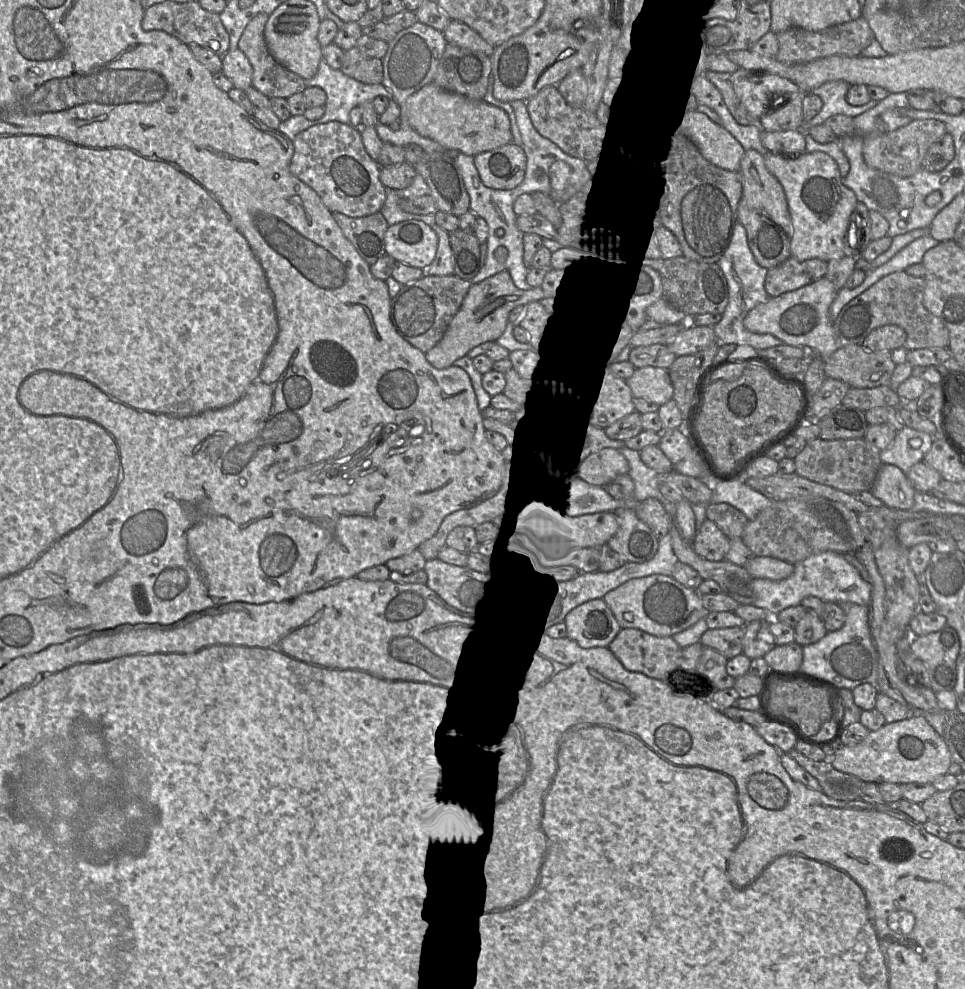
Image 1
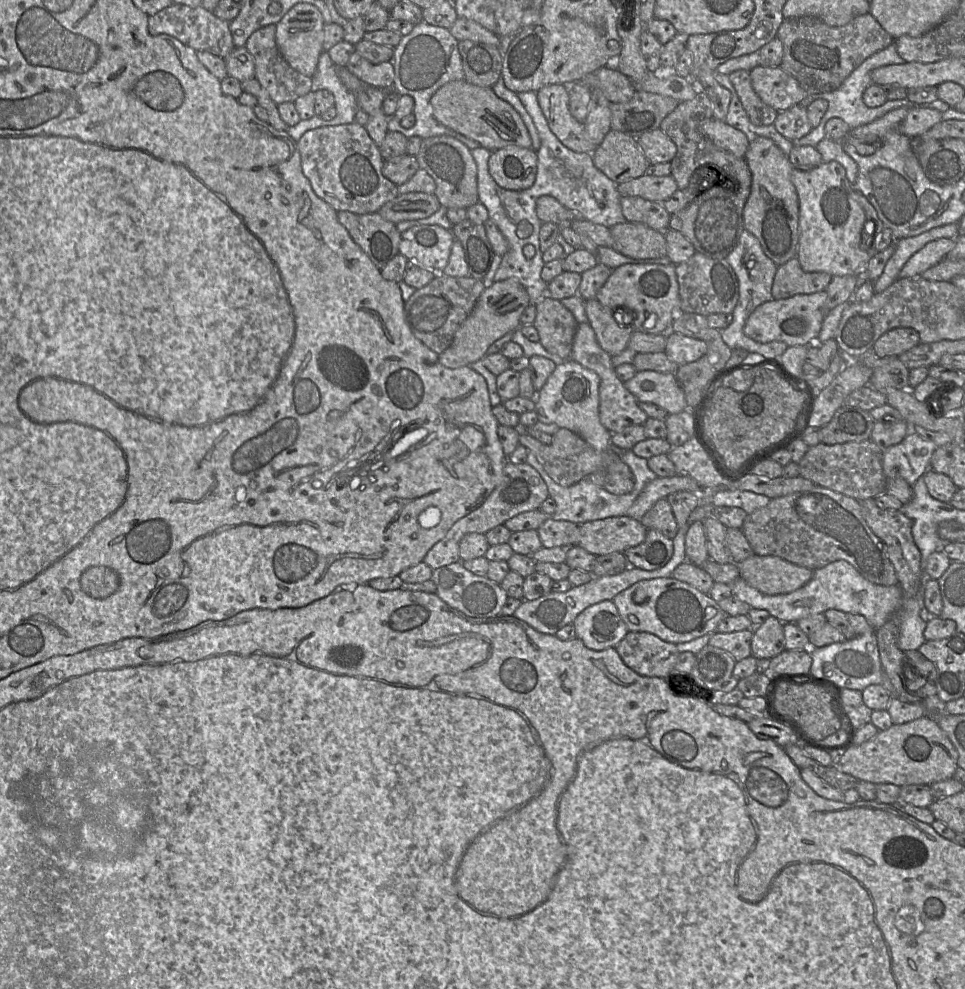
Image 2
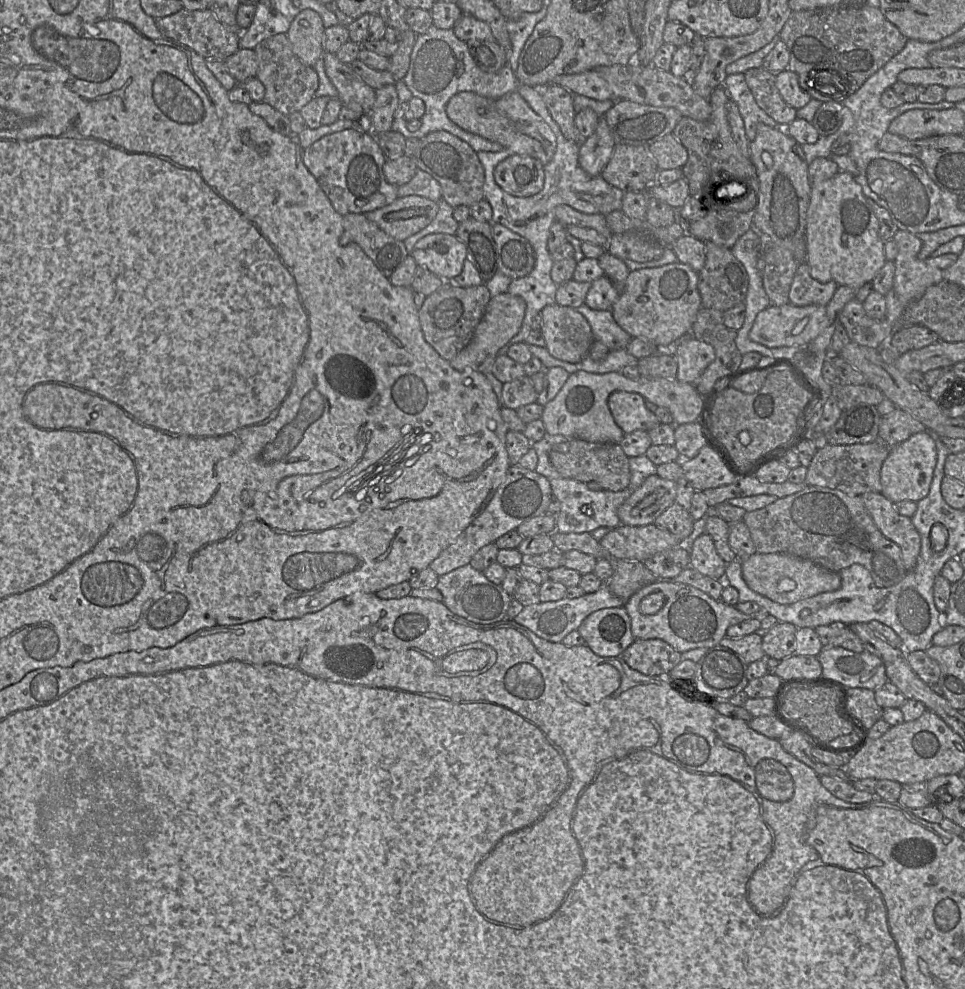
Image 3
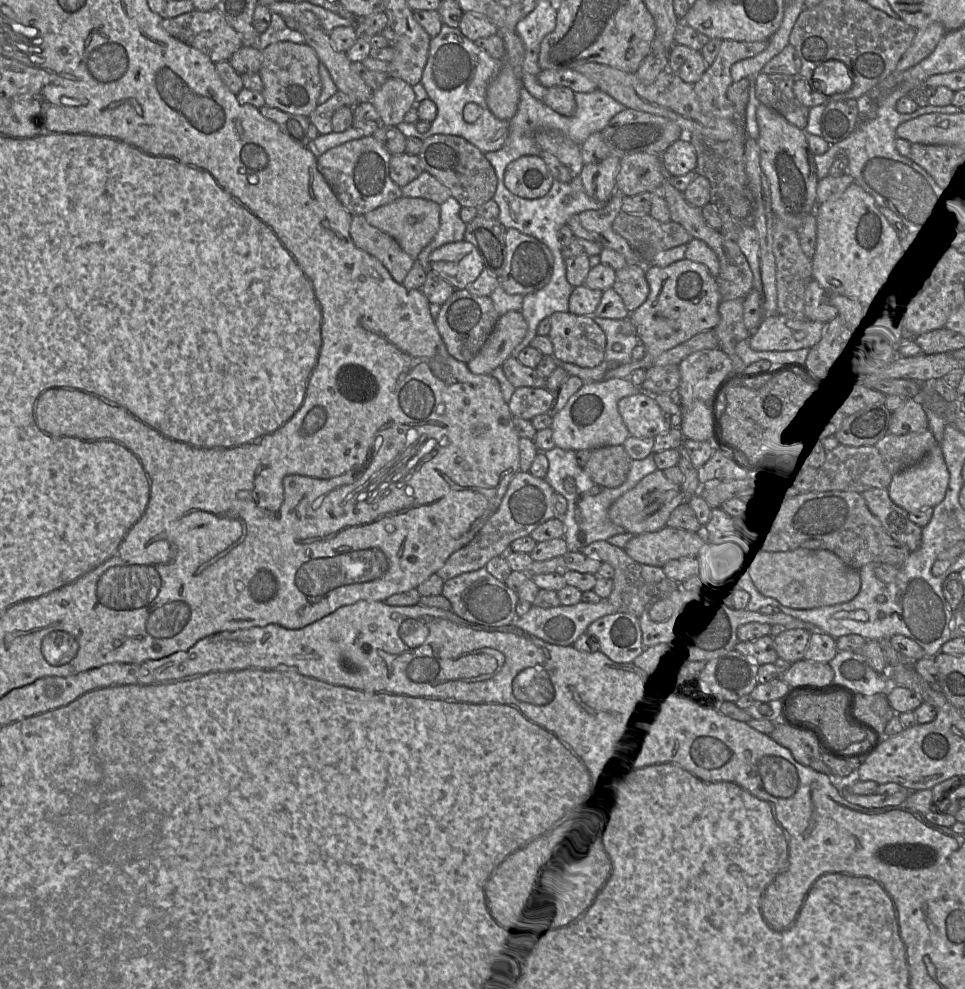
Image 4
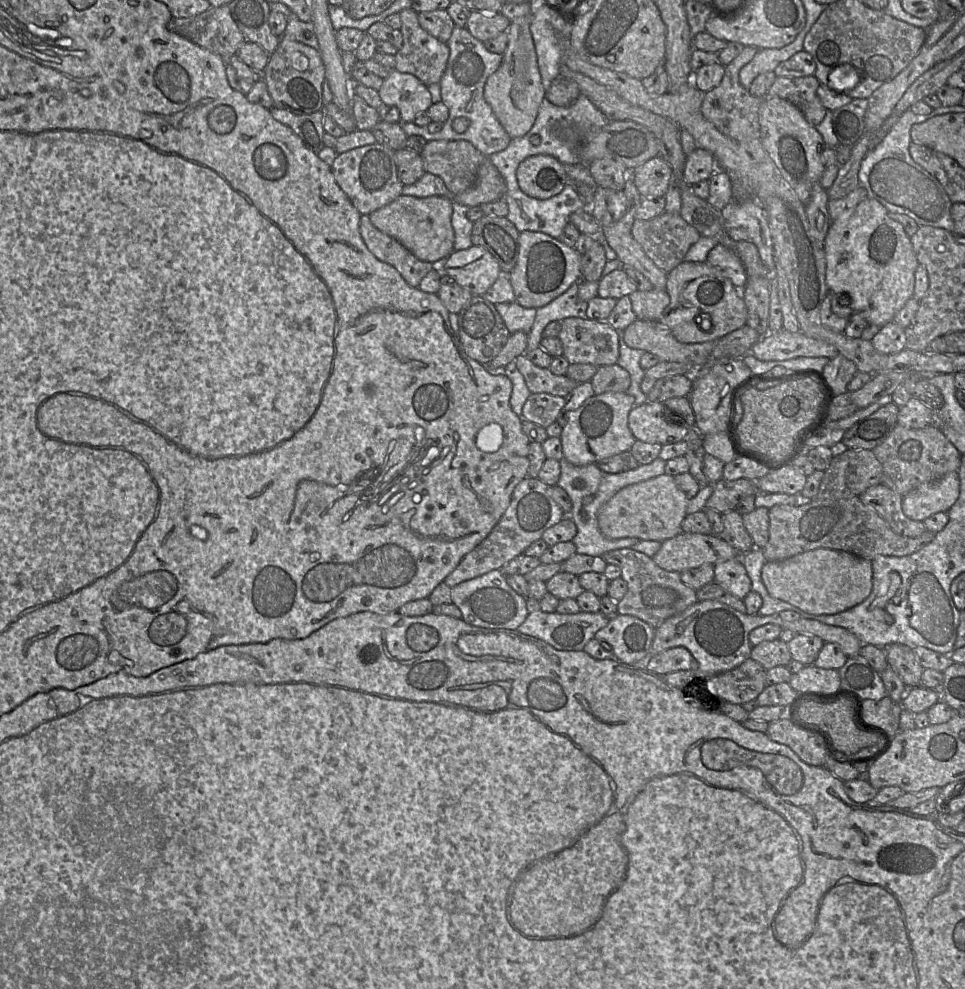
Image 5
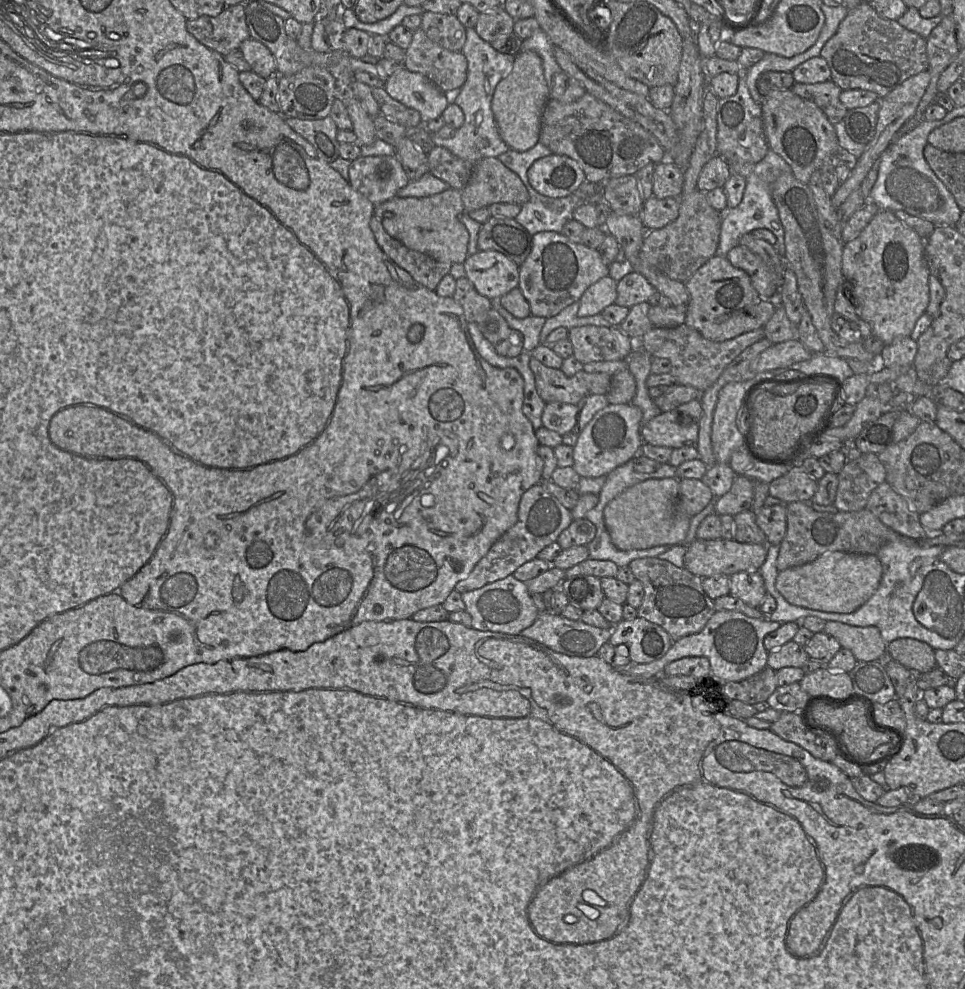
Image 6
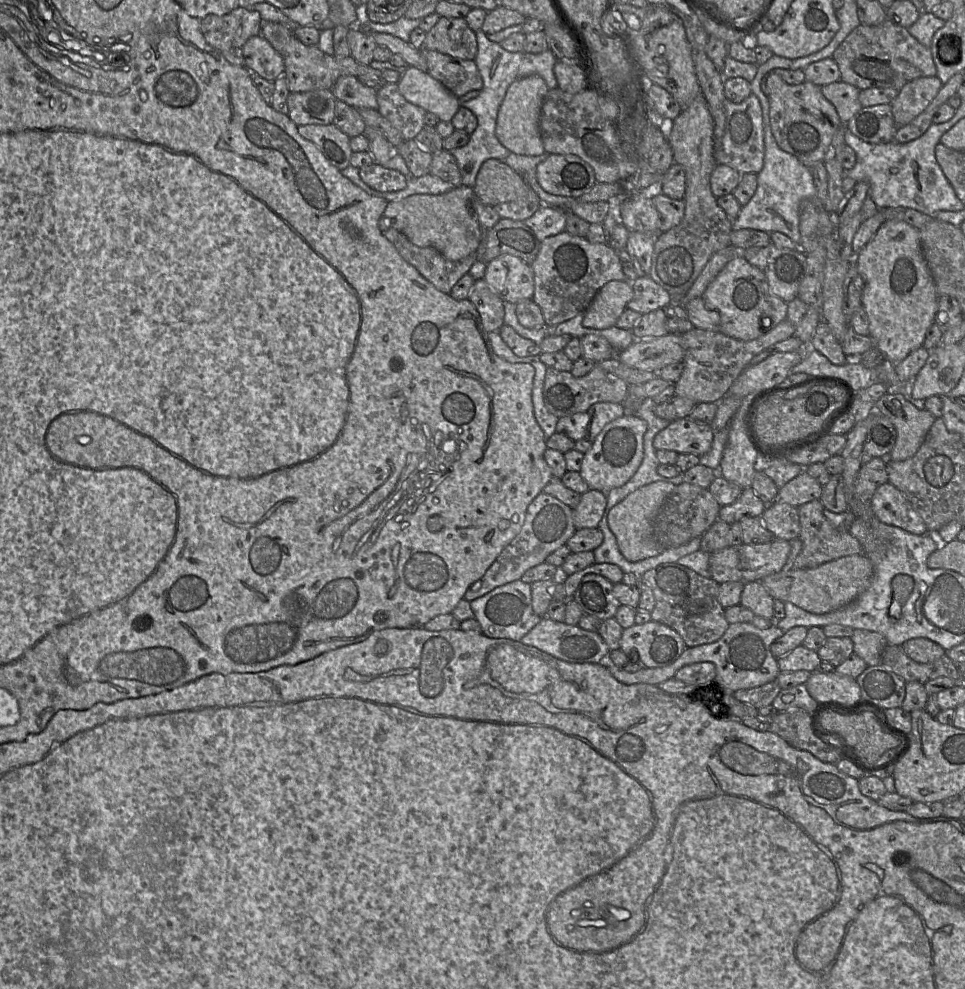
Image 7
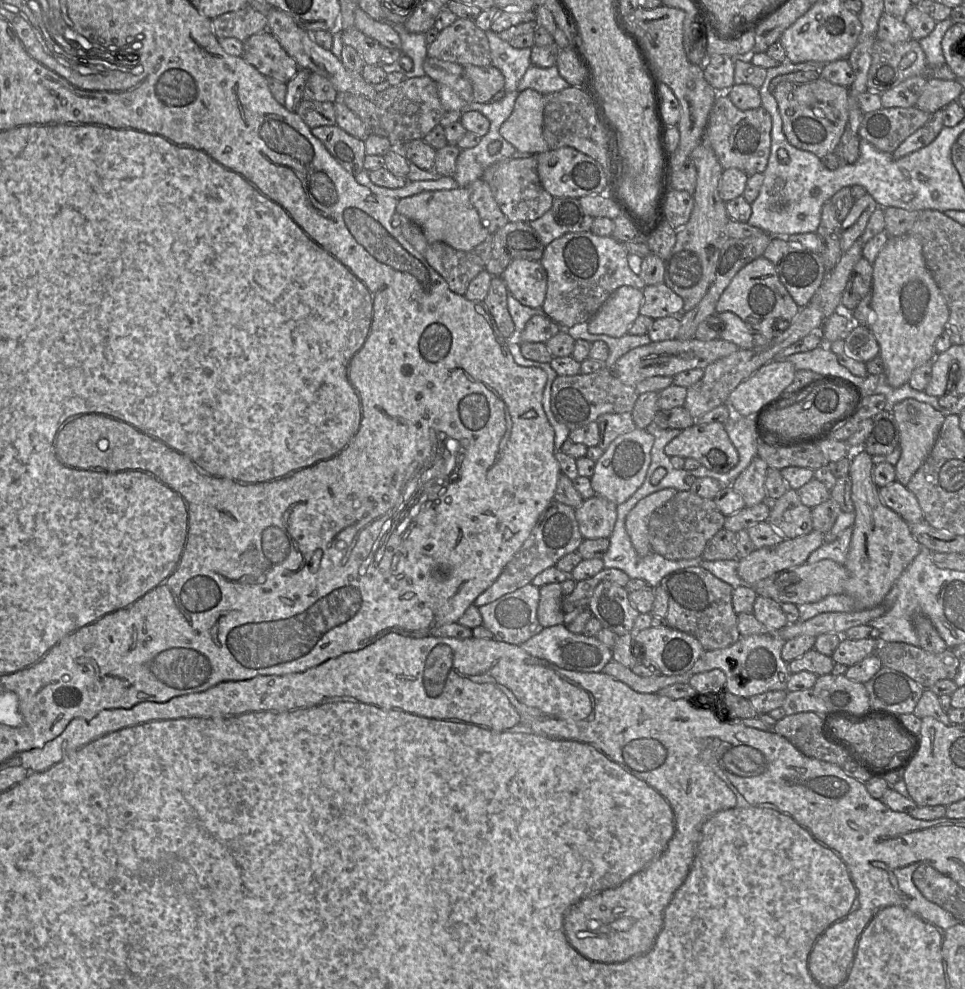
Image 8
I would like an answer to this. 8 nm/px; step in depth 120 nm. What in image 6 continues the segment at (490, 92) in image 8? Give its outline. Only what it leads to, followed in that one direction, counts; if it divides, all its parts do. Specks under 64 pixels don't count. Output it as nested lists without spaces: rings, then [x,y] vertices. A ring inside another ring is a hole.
[[[421,28],[413,32],[402,66],[425,76],[450,95],[458,91],[467,79],[467,59],[462,52],[441,47],[430,40]]]

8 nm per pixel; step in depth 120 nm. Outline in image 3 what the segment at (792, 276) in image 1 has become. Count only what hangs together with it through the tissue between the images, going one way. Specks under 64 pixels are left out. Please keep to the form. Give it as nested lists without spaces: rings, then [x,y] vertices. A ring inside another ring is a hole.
[[[806,263],[799,264],[789,291],[790,304],[803,307],[827,306],[838,285],[834,281],[821,283],[813,279]]]

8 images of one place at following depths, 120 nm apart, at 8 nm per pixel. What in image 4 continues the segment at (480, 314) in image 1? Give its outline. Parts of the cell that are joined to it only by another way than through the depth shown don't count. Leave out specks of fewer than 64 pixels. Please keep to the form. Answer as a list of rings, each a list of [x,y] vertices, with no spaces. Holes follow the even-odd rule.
[[[510,311],[499,316],[498,321],[480,351],[468,362],[468,369],[475,374],[490,375],[497,367],[501,367],[527,334],[527,323],[520,311]]]

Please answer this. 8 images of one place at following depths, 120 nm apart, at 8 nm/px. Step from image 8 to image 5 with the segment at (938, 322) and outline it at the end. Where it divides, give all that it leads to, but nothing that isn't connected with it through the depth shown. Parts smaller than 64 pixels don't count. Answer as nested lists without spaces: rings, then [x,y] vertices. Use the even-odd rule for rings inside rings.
[[[867,197],[855,207],[848,221],[832,221],[824,238],[824,247],[826,283],[830,292],[847,295],[849,306],[860,312],[868,323],[882,327],[892,322],[913,297],[915,272],[920,264],[911,237],[902,224],[890,218],[887,208],[877,200]]]

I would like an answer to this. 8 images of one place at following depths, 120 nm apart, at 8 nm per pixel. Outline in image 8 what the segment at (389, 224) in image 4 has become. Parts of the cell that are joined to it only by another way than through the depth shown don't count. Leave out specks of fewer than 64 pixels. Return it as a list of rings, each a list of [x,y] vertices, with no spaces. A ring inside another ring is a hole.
[[[468,187],[423,191],[398,200],[396,213],[417,224],[428,242],[443,242],[456,250],[471,251],[492,236],[471,202]]]

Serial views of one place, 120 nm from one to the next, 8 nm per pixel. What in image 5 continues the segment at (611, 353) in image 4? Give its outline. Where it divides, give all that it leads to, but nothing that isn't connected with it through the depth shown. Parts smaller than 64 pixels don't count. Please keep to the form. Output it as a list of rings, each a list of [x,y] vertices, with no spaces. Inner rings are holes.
[[[620,332],[619,358],[616,364],[625,369],[630,375],[631,384],[626,393],[634,398],[635,405],[649,401],[648,396],[642,392],[640,387],[645,377],[645,370],[640,365],[640,358],[644,352],[646,351],[627,346],[621,339]]]

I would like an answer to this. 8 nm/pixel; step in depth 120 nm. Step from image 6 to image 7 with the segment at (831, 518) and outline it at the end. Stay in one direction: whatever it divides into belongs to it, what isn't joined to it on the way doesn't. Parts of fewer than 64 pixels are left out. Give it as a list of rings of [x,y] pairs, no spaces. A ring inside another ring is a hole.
[[[819,499],[805,503],[797,507],[797,510],[800,533],[798,538],[790,540],[792,549],[788,563],[782,568],[783,571],[813,568],[840,557],[863,554],[862,546],[854,536],[847,530],[836,528],[824,516],[824,506]]]

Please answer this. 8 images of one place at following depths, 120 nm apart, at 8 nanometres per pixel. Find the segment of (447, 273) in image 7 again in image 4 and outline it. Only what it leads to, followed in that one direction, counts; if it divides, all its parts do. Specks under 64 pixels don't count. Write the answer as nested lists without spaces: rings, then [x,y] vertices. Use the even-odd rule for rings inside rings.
[[[364,215],[352,216],[350,235],[358,248],[377,258],[392,278],[402,284],[416,260],[391,236],[370,225]]]

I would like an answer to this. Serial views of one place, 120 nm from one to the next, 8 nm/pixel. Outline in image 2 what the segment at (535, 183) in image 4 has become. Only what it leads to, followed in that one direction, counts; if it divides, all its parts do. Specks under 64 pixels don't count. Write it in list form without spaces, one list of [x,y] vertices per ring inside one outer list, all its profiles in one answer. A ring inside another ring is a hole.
[[[507,146],[492,151],[488,170],[494,181],[504,189],[528,189],[536,180],[537,153],[519,146]]]

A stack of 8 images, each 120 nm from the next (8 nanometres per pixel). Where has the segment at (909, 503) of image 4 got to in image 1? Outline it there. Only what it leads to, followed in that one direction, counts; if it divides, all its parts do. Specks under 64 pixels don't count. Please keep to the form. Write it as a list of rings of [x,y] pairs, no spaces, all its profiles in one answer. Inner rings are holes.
[[[904,426],[897,432],[890,446],[880,452],[881,462],[895,465],[906,474],[914,464],[923,461],[925,454],[931,448],[933,440],[933,436],[928,433]],[[912,438],[918,438],[922,441],[919,448],[913,449],[909,445]]]

